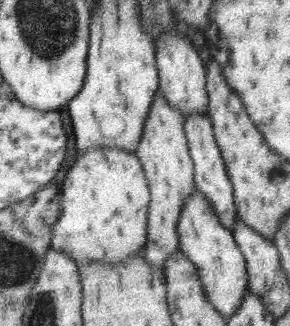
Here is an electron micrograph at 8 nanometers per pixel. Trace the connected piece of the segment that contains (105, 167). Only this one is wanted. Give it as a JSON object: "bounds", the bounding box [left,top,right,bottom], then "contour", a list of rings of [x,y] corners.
{"bounds":[51,147,150,264],"contour":[[[91,147],[69,169],[63,180],[61,199],[58,202],[58,219],[53,224],[51,247],[63,251],[65,255],[75,259],[77,264],[81,261],[99,261],[101,263],[118,264],[119,261],[128,260],[129,257],[144,251],[147,235],[148,206],[150,192],[141,161],[136,153],[125,151],[119,147]]]}

